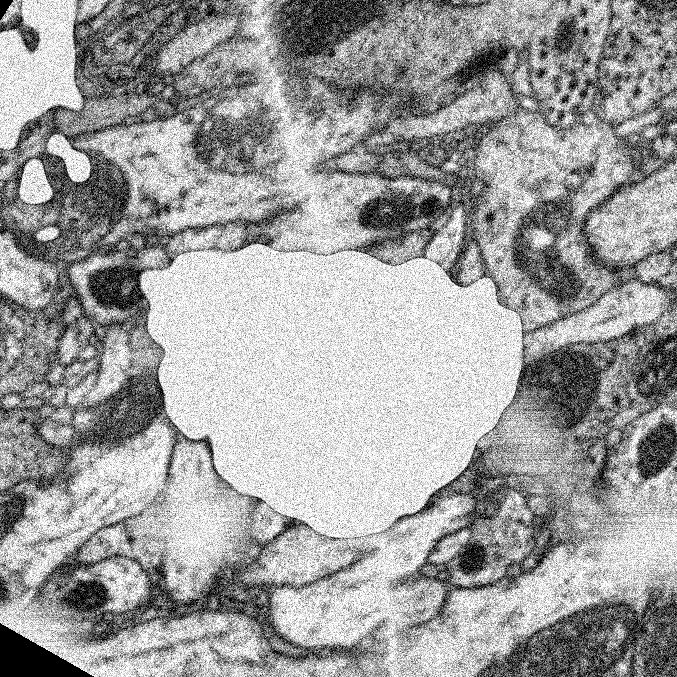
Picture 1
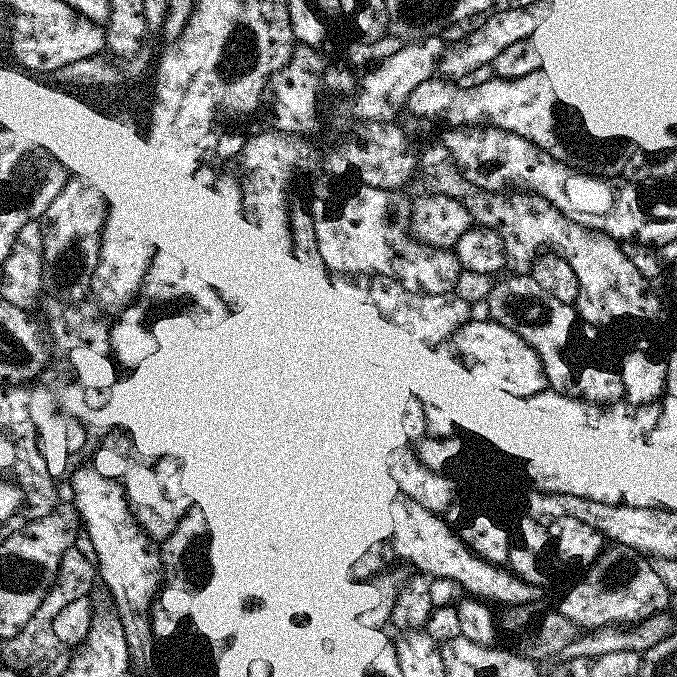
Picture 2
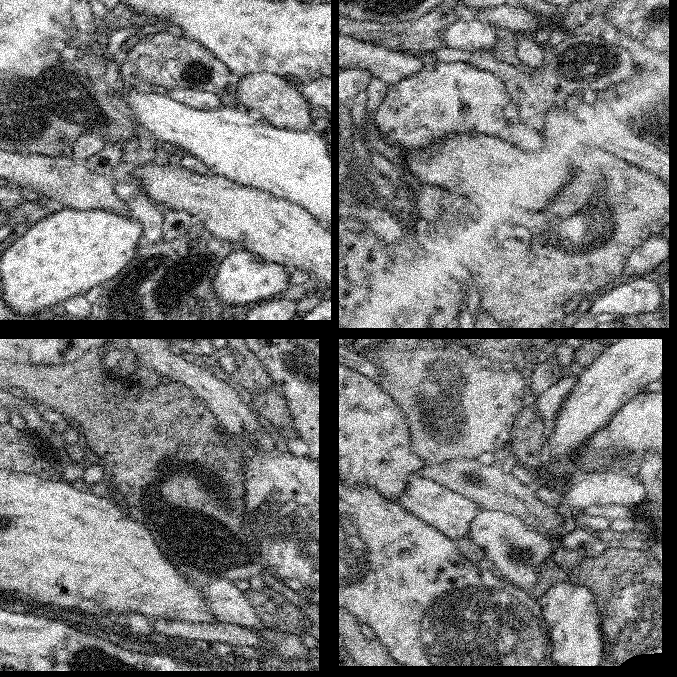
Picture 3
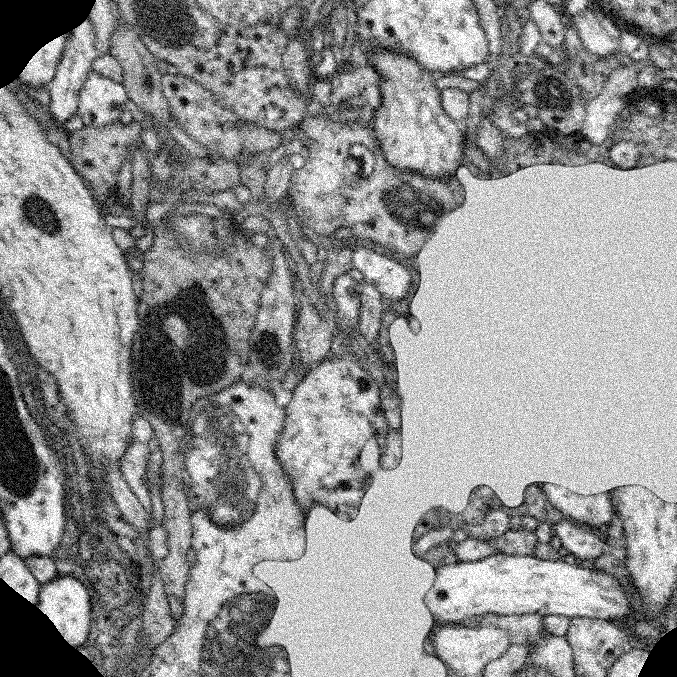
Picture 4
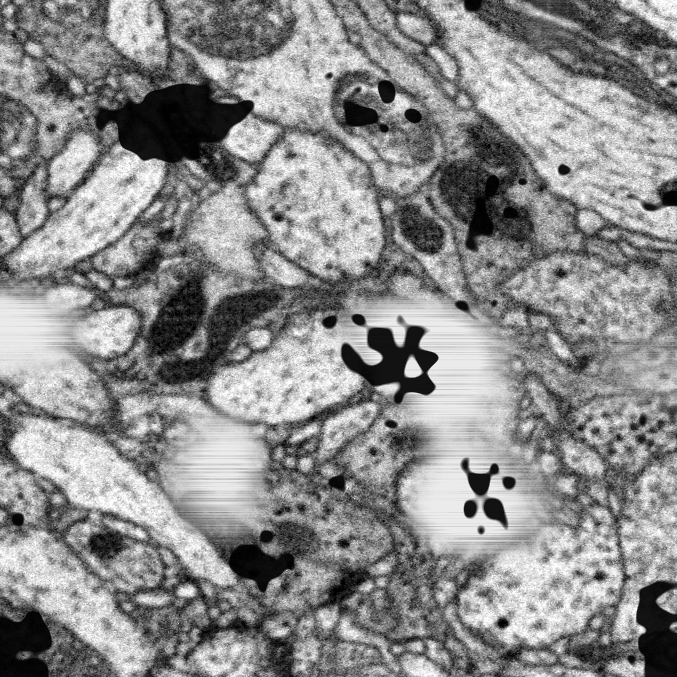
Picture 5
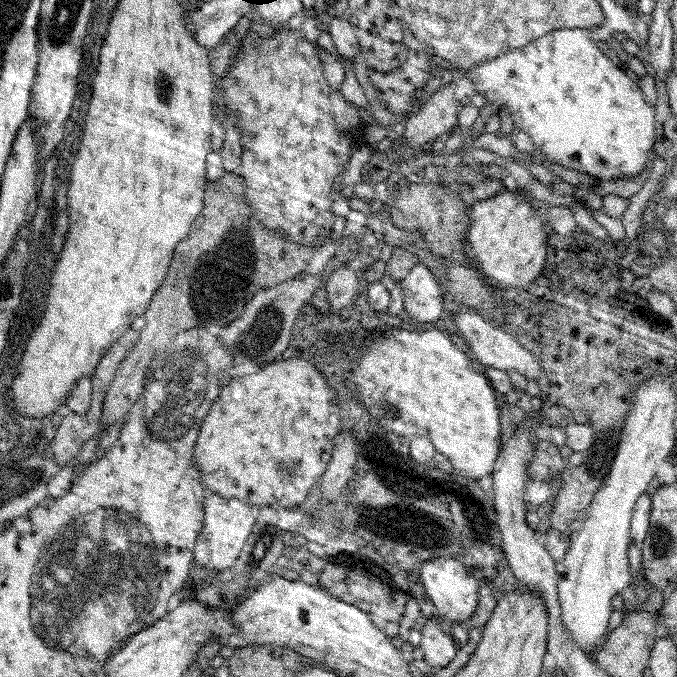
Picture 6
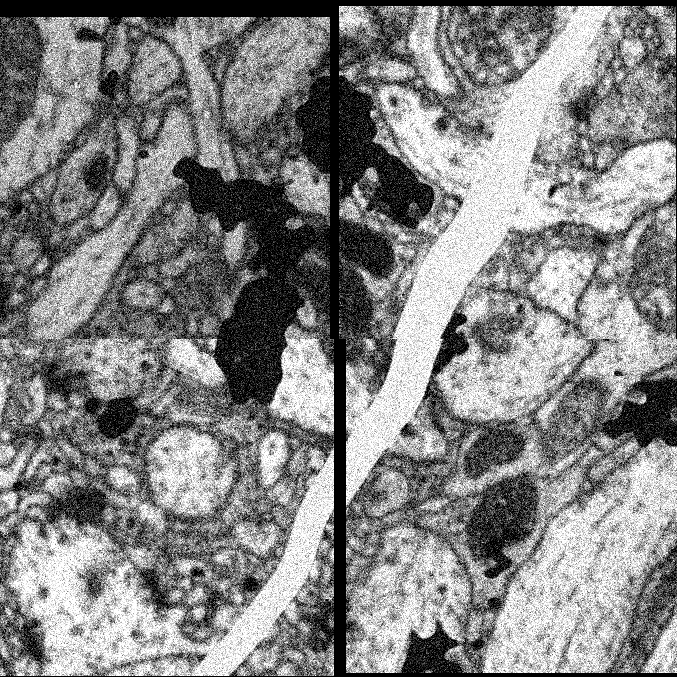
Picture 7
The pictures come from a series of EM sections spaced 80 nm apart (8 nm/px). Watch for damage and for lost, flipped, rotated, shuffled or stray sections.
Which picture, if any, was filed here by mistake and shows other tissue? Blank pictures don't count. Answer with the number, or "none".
2

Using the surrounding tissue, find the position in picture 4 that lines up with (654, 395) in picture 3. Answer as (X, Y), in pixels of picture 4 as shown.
(557, 627)

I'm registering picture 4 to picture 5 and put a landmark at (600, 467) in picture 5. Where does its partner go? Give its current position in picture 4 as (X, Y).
(286, 64)

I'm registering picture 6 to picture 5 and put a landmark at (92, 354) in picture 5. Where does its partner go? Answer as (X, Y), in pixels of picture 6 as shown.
(482, 605)

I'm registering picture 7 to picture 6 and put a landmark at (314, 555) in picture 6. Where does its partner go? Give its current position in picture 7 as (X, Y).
(433, 218)

